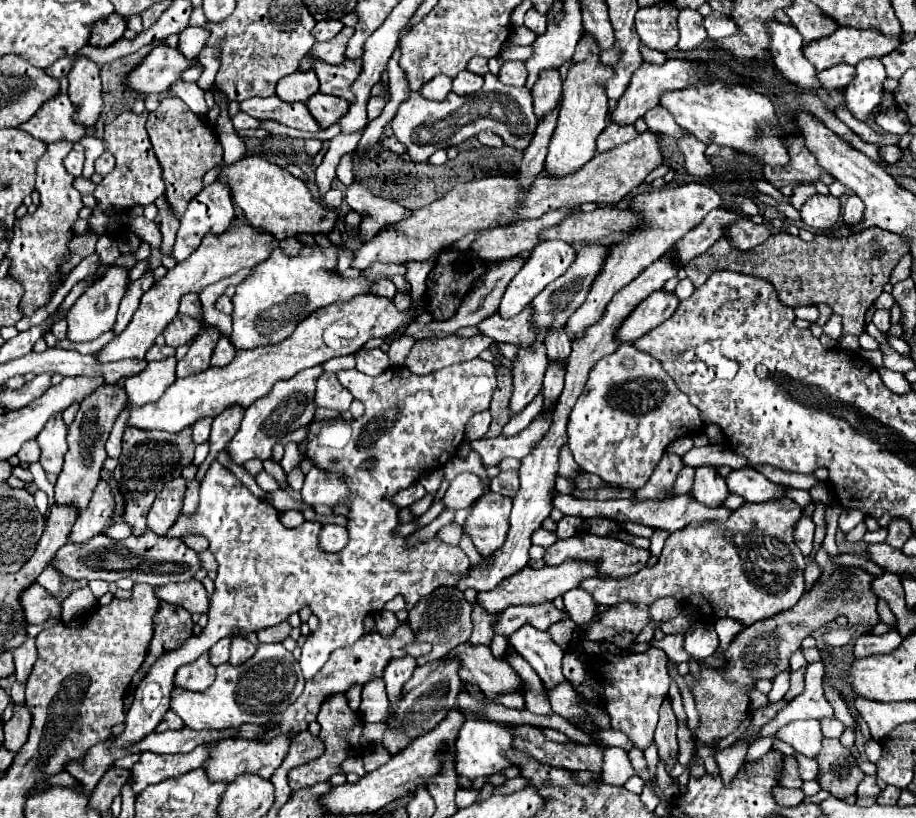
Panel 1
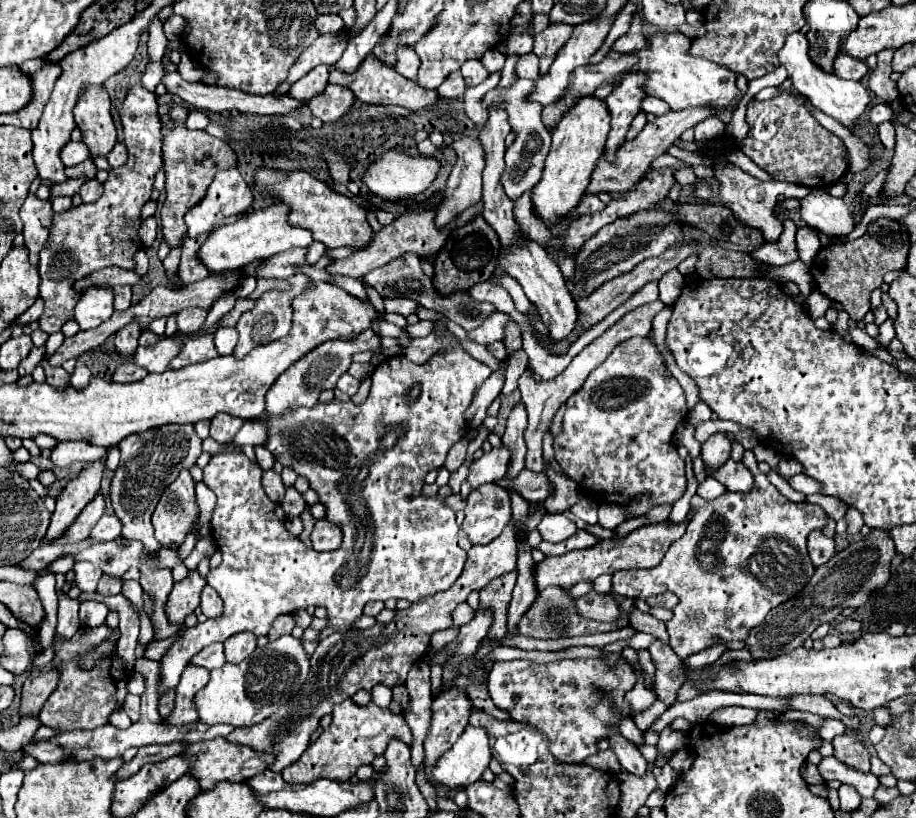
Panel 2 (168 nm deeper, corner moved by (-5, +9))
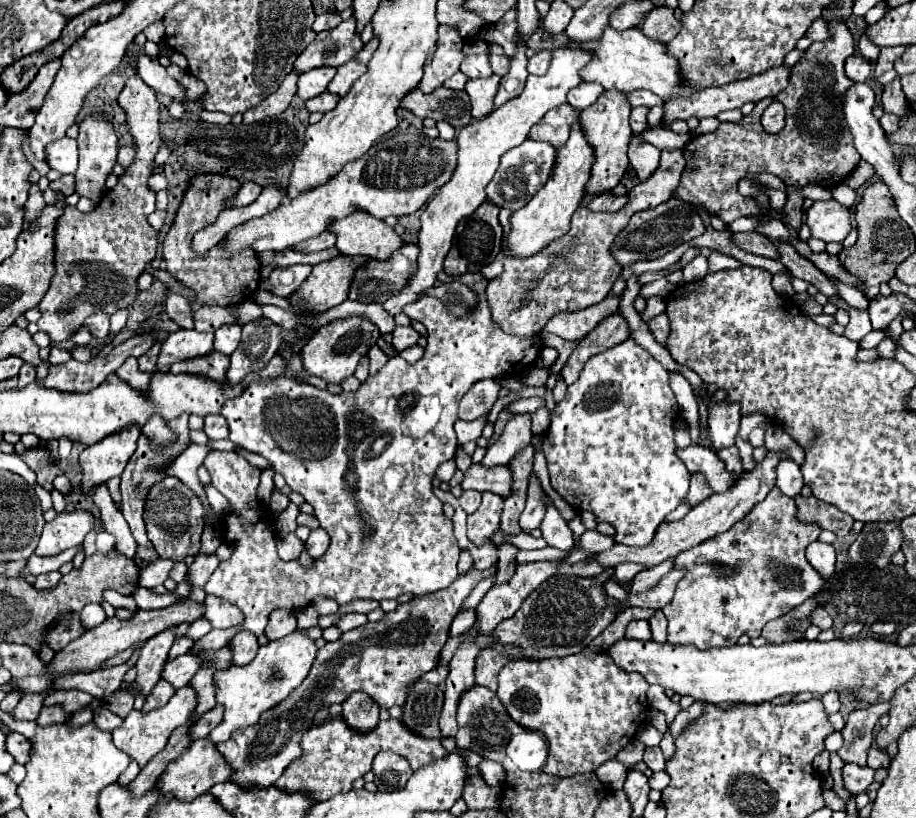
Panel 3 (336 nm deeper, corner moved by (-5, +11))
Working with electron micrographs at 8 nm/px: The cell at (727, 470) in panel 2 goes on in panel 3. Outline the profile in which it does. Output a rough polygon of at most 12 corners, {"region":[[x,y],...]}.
{"region":[[676,449],[690,473],[702,473],[714,493],[726,491],[736,477],[712,449]]}

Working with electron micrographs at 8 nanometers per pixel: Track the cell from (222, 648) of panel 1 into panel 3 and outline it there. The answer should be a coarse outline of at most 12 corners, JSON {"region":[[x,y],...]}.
{"region":[[192,653],[164,663],[162,679],[180,689],[200,669]]}

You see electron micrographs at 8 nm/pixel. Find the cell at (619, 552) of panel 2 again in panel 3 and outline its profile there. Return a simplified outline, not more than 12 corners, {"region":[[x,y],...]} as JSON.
{"region":[[768,451],[728,493],[716,493],[684,519],[660,525],[650,545],[616,543],[596,555],[660,565],[728,531],[776,485],[788,451]]}

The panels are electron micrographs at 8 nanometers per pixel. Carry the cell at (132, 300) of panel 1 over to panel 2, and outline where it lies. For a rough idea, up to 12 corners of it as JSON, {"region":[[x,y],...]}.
{"region":[[128,323],[114,335],[120,353],[130,355],[138,347],[140,325]]}

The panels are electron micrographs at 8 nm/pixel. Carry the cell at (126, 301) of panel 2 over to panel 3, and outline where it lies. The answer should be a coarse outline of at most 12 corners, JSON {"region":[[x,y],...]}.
{"region":[[119,309],[110,317],[107,344],[126,326],[128,310]]}

